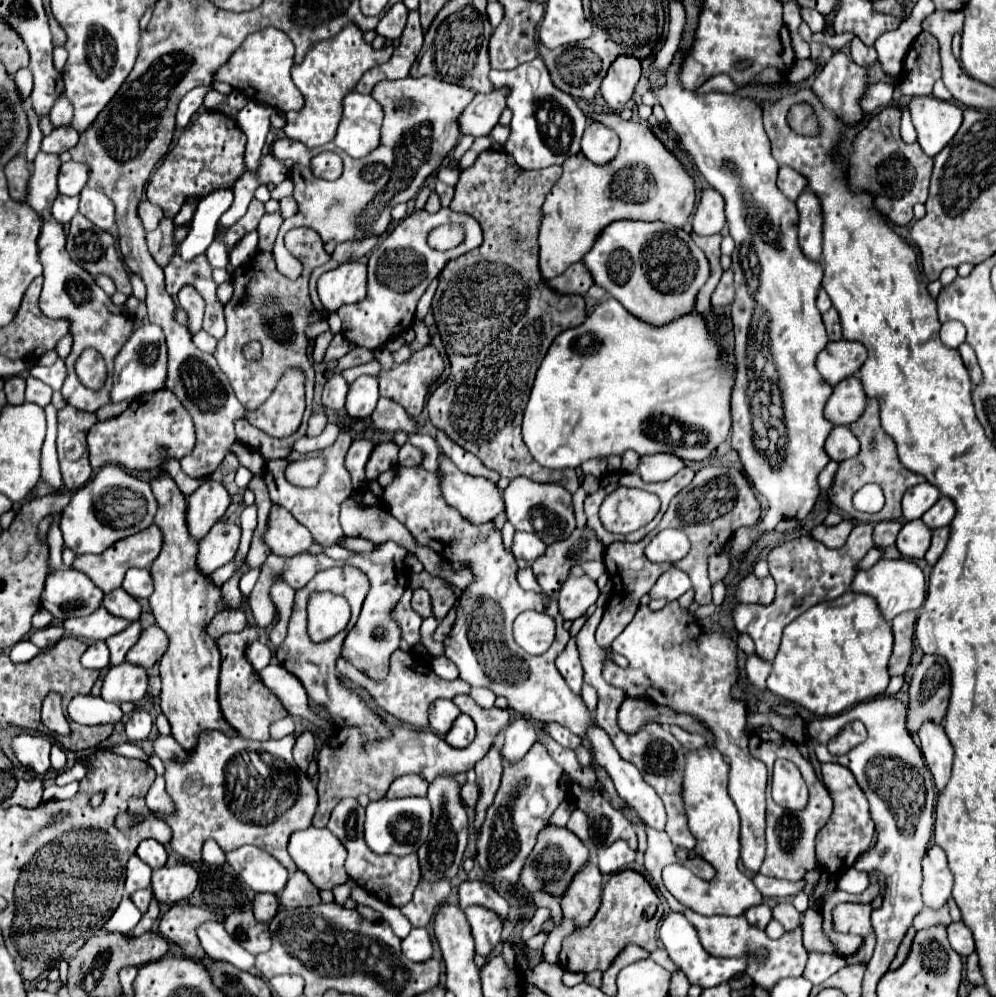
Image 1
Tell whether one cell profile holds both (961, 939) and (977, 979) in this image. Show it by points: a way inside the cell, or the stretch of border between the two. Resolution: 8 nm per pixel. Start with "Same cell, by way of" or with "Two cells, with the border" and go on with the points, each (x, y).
Two cells, with the border (964, 959), (968, 957), (968, 955), (971, 955), (975, 950)

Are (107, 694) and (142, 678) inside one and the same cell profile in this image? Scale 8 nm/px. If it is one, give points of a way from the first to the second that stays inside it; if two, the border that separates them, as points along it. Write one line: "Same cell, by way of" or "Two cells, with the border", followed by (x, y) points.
Same cell, by way of (130, 683), (137, 673)

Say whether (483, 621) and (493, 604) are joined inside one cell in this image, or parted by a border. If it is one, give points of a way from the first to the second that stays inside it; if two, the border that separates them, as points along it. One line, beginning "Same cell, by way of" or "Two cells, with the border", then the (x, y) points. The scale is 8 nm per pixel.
Same cell, by way of (488, 613)

